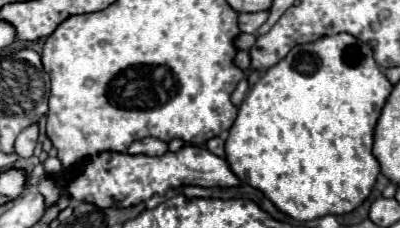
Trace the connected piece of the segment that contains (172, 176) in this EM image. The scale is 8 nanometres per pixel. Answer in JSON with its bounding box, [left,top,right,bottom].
[67,145,239,209]

